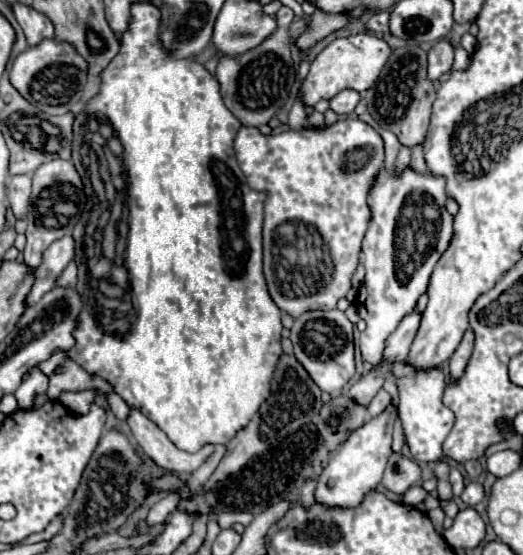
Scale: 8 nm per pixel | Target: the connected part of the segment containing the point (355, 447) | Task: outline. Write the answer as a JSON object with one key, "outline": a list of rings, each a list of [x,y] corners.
{"outline":[[[391,401],[383,413],[377,417],[369,417],[359,429],[355,429],[349,439],[339,447],[337,455],[325,465],[317,489],[315,499],[323,505],[339,505],[339,507],[355,507],[363,501],[363,497],[381,483],[383,469],[391,457],[391,437],[393,425],[397,419],[397,405]]]}

